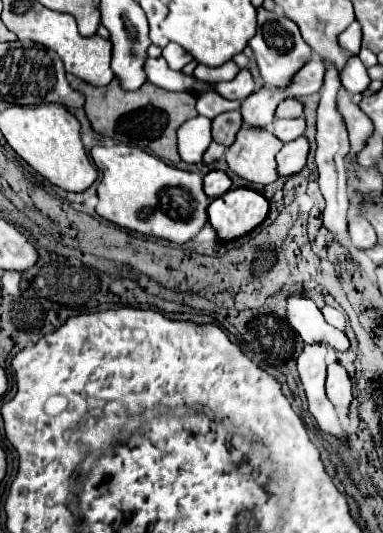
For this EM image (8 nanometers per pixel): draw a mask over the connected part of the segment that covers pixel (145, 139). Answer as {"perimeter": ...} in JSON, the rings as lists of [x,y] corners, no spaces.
{"perimeter":[[[67,74],[67,80],[69,80],[71,88],[79,90],[85,96],[83,108],[97,134],[109,136],[127,146],[147,150],[147,152],[155,154],[157,158],[163,158],[165,162],[173,162],[173,164],[181,162],[181,158],[177,154],[177,130],[183,122],[197,116],[195,94],[165,92],[163,88],[157,88],[155,84],[149,84],[149,82],[145,82],[137,92],[125,92],[117,84],[117,80],[113,80],[109,84],[109,88],[91,86],[91,84],[75,78],[73,74]]]}

